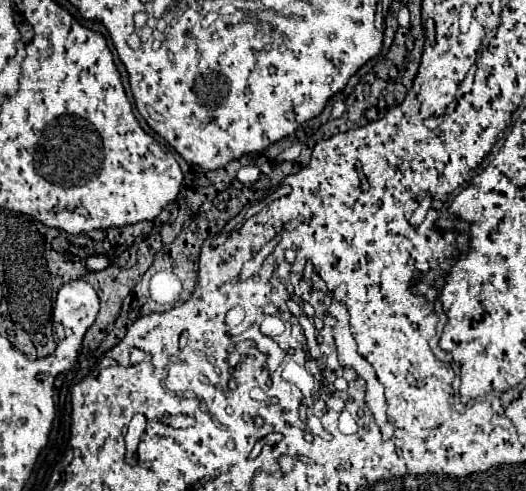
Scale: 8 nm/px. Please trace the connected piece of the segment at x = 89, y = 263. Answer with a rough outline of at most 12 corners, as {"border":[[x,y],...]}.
{"border":[[93,254],[85,258],[85,268],[101,272],[113,264],[107,254]]}

